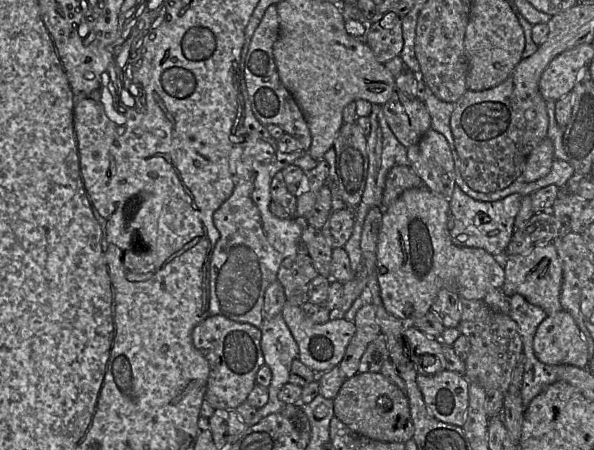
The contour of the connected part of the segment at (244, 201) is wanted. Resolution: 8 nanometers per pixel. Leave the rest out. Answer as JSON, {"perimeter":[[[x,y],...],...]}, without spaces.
{"perimeter":[[[246,99],[243,127],[239,131],[239,138],[231,148],[229,159],[234,189],[213,214],[219,239],[209,264],[209,313],[211,316],[222,315],[236,322],[250,323],[260,329],[264,320],[265,291],[273,281],[277,280],[277,272],[282,261],[298,254],[298,244],[301,241],[303,226],[299,219],[280,219],[271,213],[269,207],[272,201],[270,184],[277,172],[293,164],[304,153],[308,152],[286,153],[281,151],[277,140],[270,135],[266,126],[254,116],[250,99]]]}

